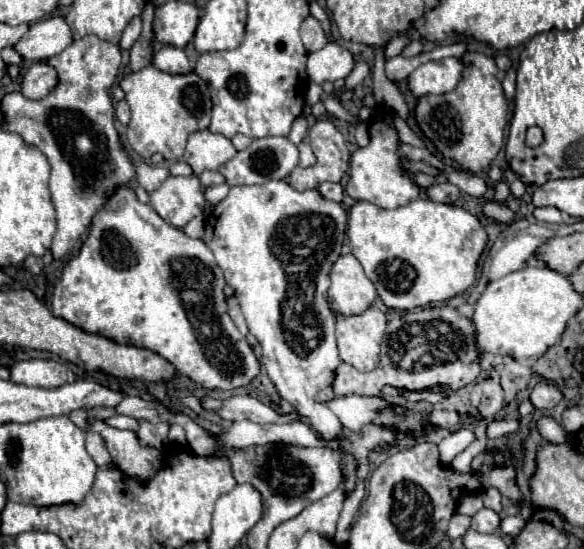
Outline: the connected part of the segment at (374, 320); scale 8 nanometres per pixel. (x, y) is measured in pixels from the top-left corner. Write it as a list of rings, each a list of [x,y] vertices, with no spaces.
[[[374,306],[354,316],[336,314],[336,340],[340,358],[360,372],[374,370],[378,366],[384,330],[386,316]]]

